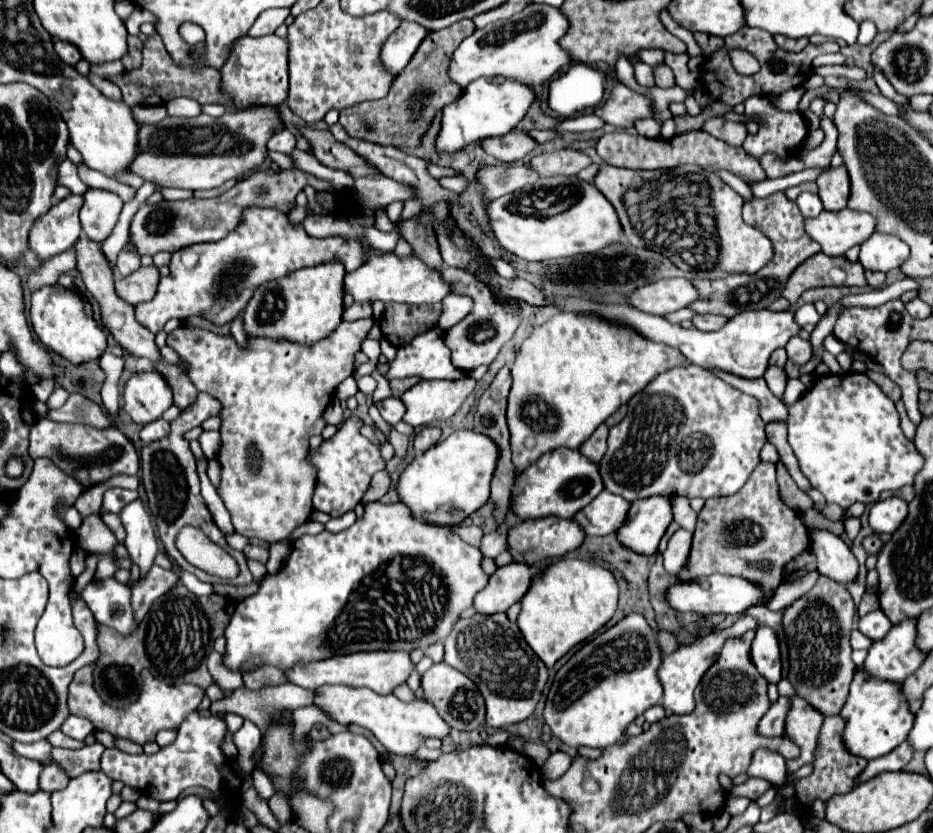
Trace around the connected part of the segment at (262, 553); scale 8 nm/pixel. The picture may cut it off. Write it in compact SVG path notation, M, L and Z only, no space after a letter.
M248 545L248 547L244 549L244 553L246 553L248 559L256 559L256 561L260 561L260 563L266 563L266 561L268 561L268 549L258 547L258 545Z

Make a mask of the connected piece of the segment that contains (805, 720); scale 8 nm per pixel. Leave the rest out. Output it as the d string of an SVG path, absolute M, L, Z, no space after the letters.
M792 697L792 709L790 709L786 721L788 721L788 729L786 729L788 737L802 751L800 759L788 761L788 771L794 773L802 765L812 763L814 751L816 751L816 743L818 743L818 733L820 733L824 715L820 715L820 711L816 711L808 701L804 701L800 697Z

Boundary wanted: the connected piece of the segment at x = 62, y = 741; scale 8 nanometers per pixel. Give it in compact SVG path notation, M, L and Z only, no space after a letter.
M54 731L52 735L48 735L48 741L50 741L54 747L68 747L68 749L80 749L80 747L84 747L84 743L78 743L76 739L64 735L62 731Z

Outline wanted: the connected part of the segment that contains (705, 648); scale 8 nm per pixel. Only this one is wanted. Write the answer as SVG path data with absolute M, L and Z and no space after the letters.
M742 615L732 627L728 629L718 629L718 631L712 631L710 635L706 637L698 637L696 643L692 645L684 645L680 649L676 649L672 655L666 655L660 663L660 683L664 687L664 697L662 697L662 707L672 713L672 715L684 715L684 713L690 713L694 709L694 689L696 685L700 683L702 675L708 671L708 667L716 661L724 641L728 637L738 637L750 629L756 629L760 623L754 619L754 617L748 617L748 615Z

